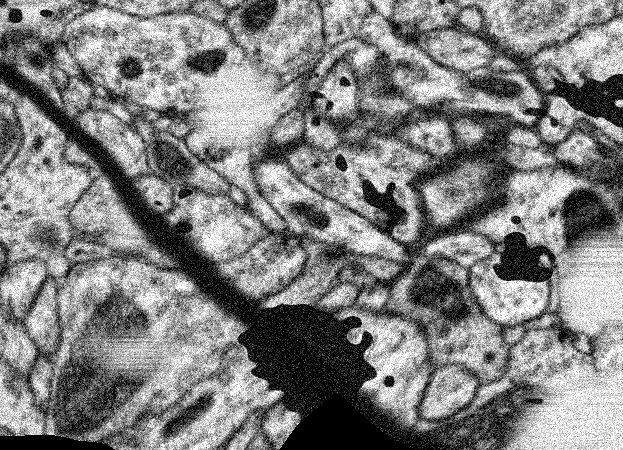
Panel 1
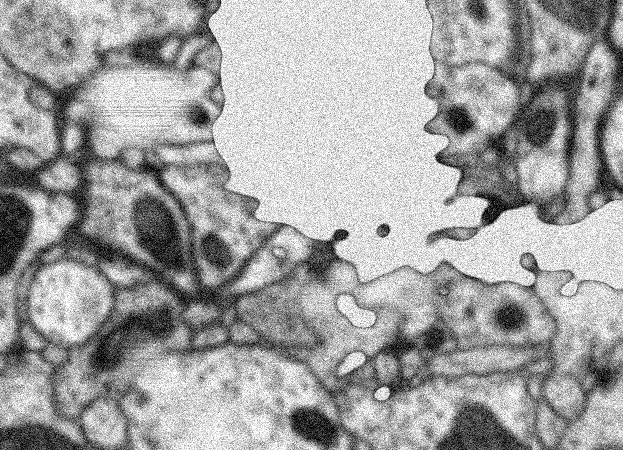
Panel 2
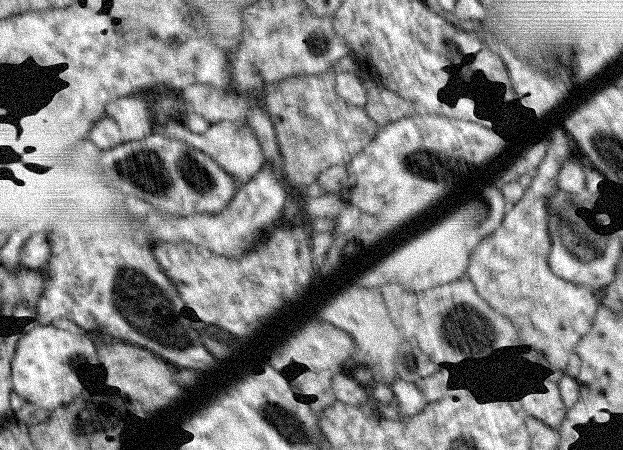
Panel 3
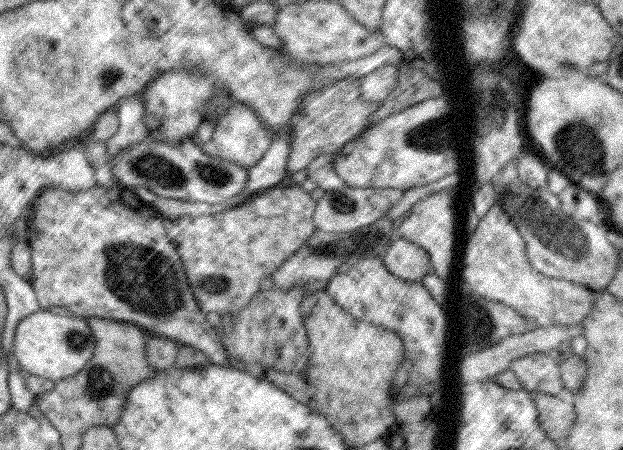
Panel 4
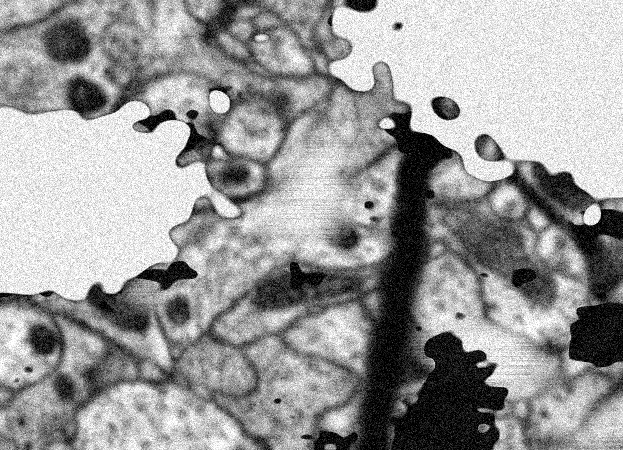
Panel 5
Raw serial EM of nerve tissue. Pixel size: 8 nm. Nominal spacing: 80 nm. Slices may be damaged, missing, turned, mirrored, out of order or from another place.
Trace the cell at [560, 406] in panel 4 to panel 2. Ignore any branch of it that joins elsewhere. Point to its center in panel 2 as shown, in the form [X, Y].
[549, 426]

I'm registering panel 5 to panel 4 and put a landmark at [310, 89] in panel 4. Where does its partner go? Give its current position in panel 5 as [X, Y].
[289, 107]

